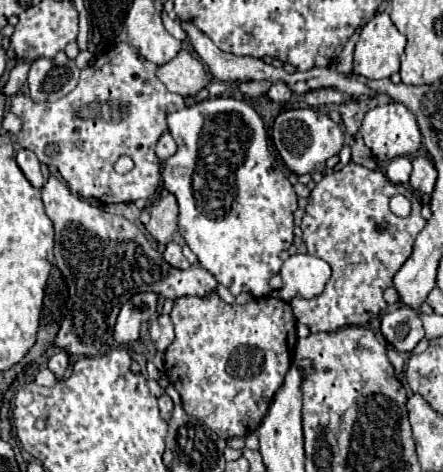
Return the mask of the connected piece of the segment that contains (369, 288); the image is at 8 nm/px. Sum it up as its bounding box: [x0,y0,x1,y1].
[290,162,426,332]

